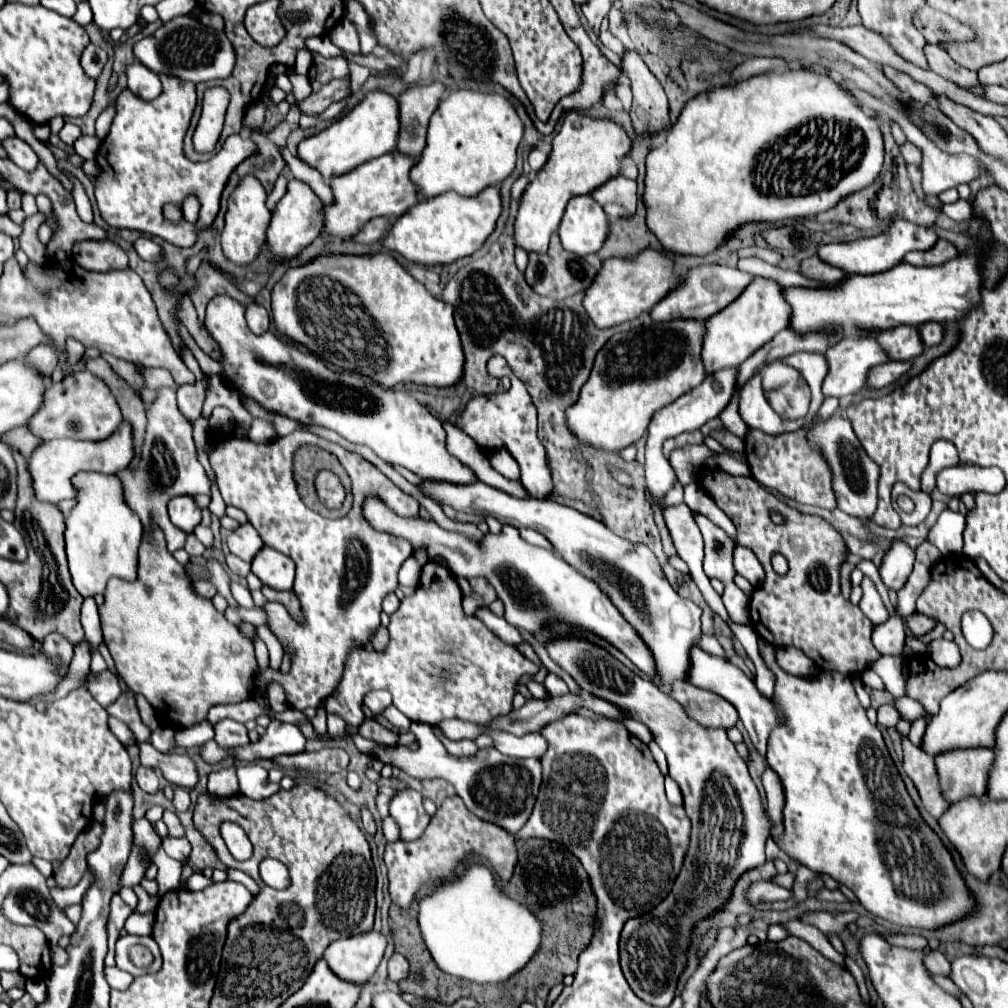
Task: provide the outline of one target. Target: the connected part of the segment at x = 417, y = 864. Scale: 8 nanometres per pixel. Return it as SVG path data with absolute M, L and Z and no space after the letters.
M448 797L444 799L442 807L432 817L430 825L426 827L424 835L416 841L396 841L388 843L384 851L384 863L388 867L388 893L392 897L392 903L396 903L400 909L410 909L414 895L420 891L422 883L434 883L434 885L446 885L454 879L456 867L468 857L468 855L480 855L484 857L492 871L498 875L500 881L508 881L516 863L516 847L514 837L508 835L498 825L486 823L472 815L462 799Z

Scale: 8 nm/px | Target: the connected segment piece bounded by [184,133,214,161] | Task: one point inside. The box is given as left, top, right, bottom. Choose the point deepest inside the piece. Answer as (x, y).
(188, 149)

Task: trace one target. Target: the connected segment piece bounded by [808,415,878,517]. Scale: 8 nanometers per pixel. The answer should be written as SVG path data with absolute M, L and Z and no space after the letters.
M834 415L808 431L808 443L830 463L834 475L834 493L838 499L838 509L848 511L854 517L870 517L876 511L876 481L878 465L870 461L860 441L856 439L848 419Z

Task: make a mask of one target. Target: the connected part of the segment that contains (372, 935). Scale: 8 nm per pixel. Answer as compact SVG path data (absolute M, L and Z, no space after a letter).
M378 931L354 935L350 939L338 939L324 951L324 961L340 979L368 985L386 949L386 937Z

